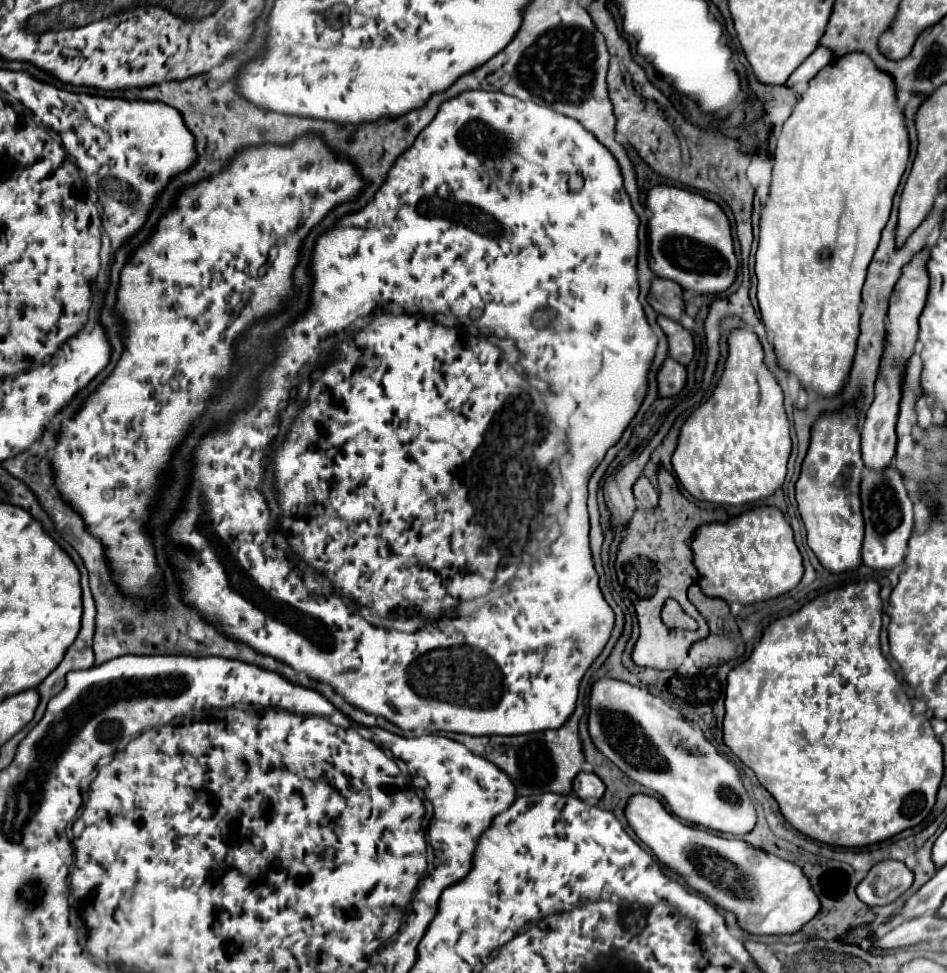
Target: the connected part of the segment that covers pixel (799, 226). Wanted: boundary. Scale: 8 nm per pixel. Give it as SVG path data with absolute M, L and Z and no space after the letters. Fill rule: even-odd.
M848 53L846 57L836 59L834 63L826 65L826 69L822 69L808 85L806 93L800 97L800 101L794 107L794 113L790 115L790 119L784 123L782 133L778 137L778 145L776 145L776 159L774 159L774 169L772 169L772 181L770 181L770 191L768 197L762 205L762 217L760 217L760 245L756 251L756 277L758 277L758 305L760 305L760 313L762 313L762 321L768 329L774 331L774 349L780 357L780 365L786 367L788 371L792 371L800 383L806 389L812 389L816 393L822 393L826 397L836 395L852 367L852 359L854 359L854 351L856 351L856 339L860 335L858 329L858 321L860 321L860 313L858 313L858 305L860 305L860 291L866 279L866 269L872 261L872 255L878 247L880 241L880 231L884 229L888 217L890 217L890 209L892 209L892 197L900 185L900 179L906 171L906 163L910 157L910 141L908 141L908 133L904 127L904 115L902 109L896 107L896 89L894 83L890 81L890 75L874 69L874 63L864 57L862 53ZM822 253L828 253L828 257L822 257Z

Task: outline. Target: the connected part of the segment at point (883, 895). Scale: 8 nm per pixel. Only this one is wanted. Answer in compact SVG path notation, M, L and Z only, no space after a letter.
M880 861L858 883L856 893L868 907L888 905L910 889L914 877L902 861Z

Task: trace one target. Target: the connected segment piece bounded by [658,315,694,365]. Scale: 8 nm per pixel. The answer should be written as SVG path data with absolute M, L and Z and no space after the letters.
M658 315L658 325L662 327L662 331L668 337L668 357L672 357L674 361L678 361L682 365L688 365L694 355L692 335L680 323L666 319L662 315Z

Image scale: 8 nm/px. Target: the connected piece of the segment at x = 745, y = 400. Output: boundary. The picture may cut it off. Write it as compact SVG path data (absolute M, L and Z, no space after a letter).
M734 329L728 337L728 359L724 363L724 373L712 393L712 397L700 405L684 421L678 437L678 447L672 455L672 467L696 499L742 505L764 499L782 487L786 477L786 463L790 457L790 423L784 413L784 393L764 363L764 349L758 335L746 329Z

